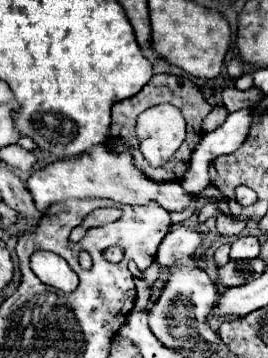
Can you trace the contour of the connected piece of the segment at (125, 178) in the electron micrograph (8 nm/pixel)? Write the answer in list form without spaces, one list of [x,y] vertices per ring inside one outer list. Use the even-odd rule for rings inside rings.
[[[103,144],[89,148],[81,156],[75,158],[65,158],[57,160],[43,170],[37,170],[29,178],[29,192],[35,200],[37,210],[49,208],[51,202],[61,200],[61,198],[109,198],[117,204],[149,204],[157,202],[161,208],[173,212],[175,208],[183,208],[187,204],[187,194],[183,192],[179,182],[153,182],[145,172],[141,172],[133,164],[133,154],[129,150],[117,152],[117,150],[107,150]]]

